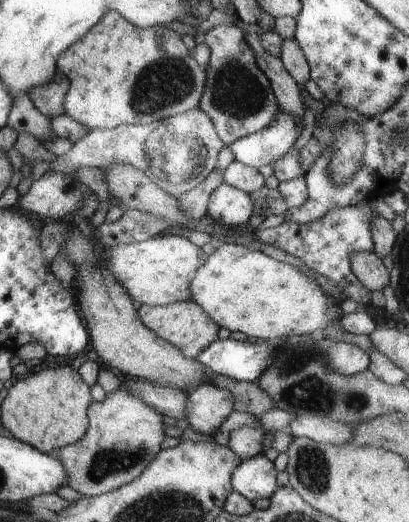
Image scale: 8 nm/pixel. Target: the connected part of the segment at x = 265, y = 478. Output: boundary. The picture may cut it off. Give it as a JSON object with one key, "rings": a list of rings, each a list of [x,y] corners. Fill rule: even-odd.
{"rings":[[[255,455],[243,462],[232,472],[231,486],[252,503],[254,500],[271,498],[277,490],[277,470],[265,455]]]}

